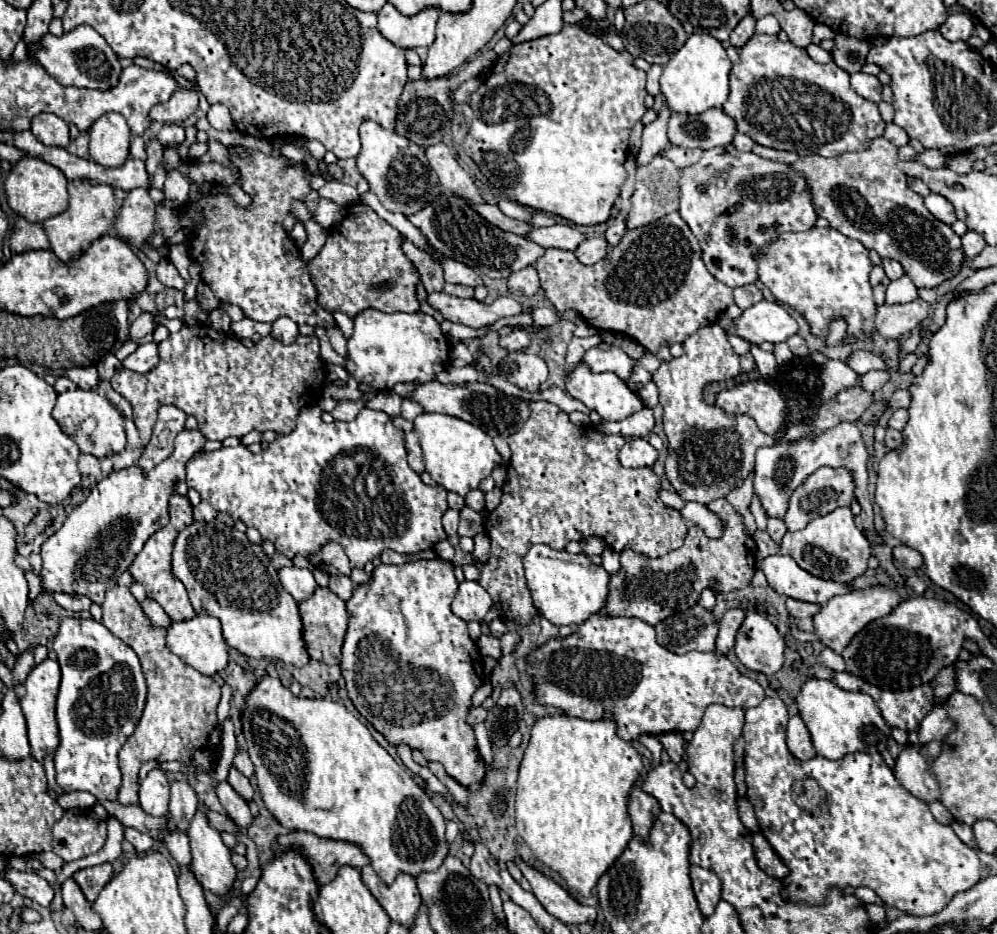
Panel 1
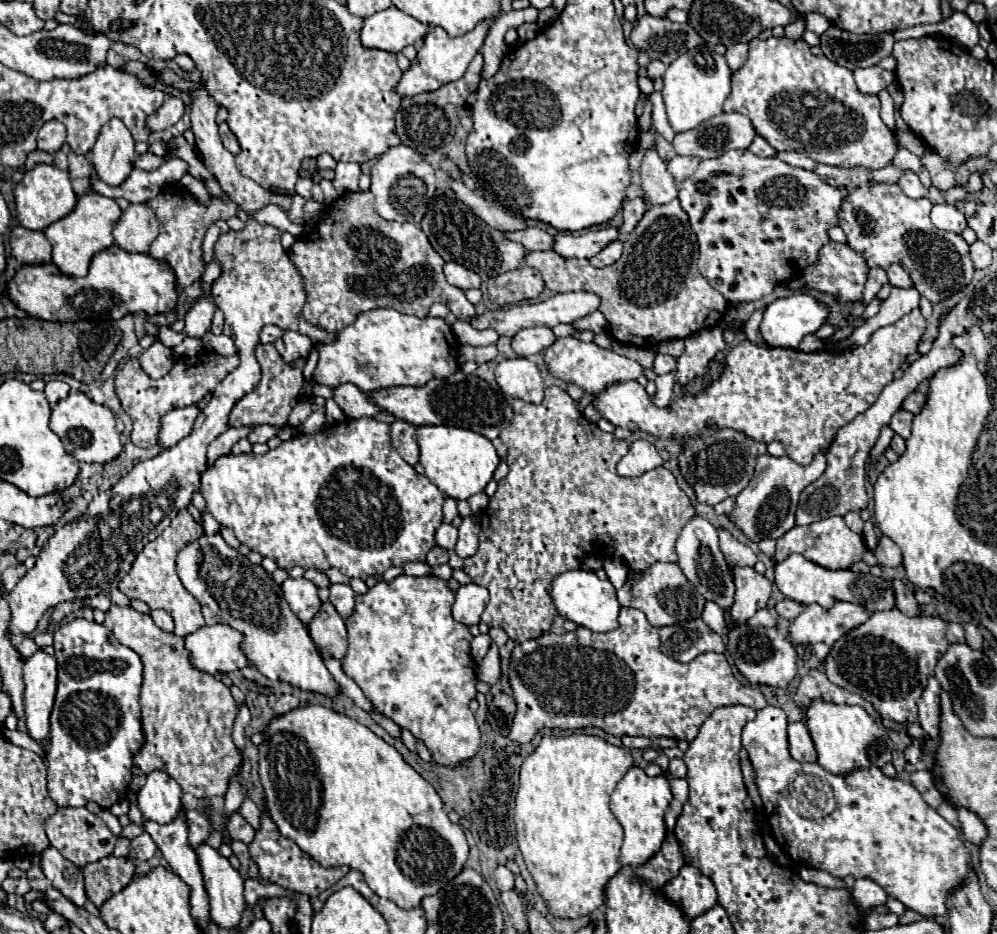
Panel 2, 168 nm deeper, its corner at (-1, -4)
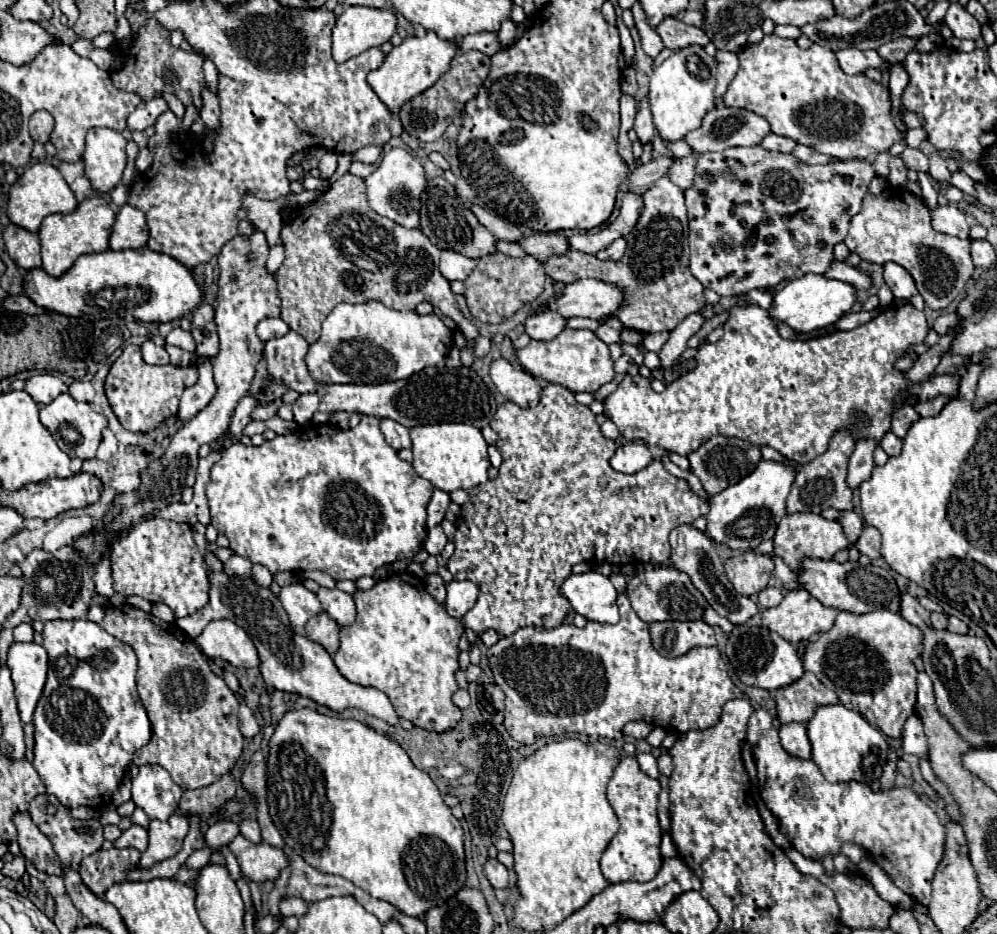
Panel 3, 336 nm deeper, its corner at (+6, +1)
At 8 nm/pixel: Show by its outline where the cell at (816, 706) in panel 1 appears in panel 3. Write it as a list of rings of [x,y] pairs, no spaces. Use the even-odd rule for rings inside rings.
[[[843,704],[819,706],[813,718],[807,722],[807,734],[813,746],[811,758],[829,782],[859,780],[871,784],[875,778],[881,776],[889,752],[885,734],[871,726],[857,710],[845,708]]]

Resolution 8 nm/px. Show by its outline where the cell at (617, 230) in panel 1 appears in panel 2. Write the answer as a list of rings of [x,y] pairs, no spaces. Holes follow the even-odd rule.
[[[636,197],[636,199],[626,201],[626,205],[624,205],[624,223],[620,227],[622,235],[630,233],[636,227],[636,223],[642,219],[646,209],[648,209],[648,203],[646,203],[644,197]]]

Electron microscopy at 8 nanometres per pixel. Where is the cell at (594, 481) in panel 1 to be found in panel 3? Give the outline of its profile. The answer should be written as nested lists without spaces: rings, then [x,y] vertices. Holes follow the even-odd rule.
[[[549,384],[543,388],[541,392],[541,400],[535,408],[519,408],[517,404],[513,404],[511,400],[507,400],[505,404],[501,404],[491,420],[491,428],[497,432],[499,440],[497,440],[497,450],[503,456],[503,464],[499,468],[499,476],[495,480],[489,480],[485,484],[475,486],[473,490],[469,490],[471,496],[471,504],[473,506],[461,506],[461,518],[463,518],[463,526],[457,526],[455,532],[455,554],[449,558],[447,568],[453,574],[455,580],[471,580],[479,586],[479,598],[475,602],[475,606],[463,616],[463,622],[467,628],[471,628],[473,632],[481,634],[489,628],[497,630],[501,636],[513,636],[513,632],[517,632],[519,628],[525,626],[545,626],[545,628],[555,628],[563,622],[563,618],[571,612],[569,602],[559,594],[559,586],[561,582],[571,574],[571,568],[577,562],[591,562],[591,564],[599,564],[599,562],[607,562],[607,564],[617,564],[617,566],[625,566],[625,564],[667,564],[669,562],[669,532],[673,528],[677,528],[683,522],[693,522],[697,520],[701,514],[709,512],[709,504],[705,500],[701,500],[699,496],[695,496],[689,486],[685,488],[685,480],[671,476],[665,466],[661,464],[661,460],[653,460],[647,468],[643,468],[637,474],[621,474],[615,472],[609,466],[609,458],[613,456],[613,452],[617,450],[617,444],[609,438],[605,438],[601,434],[601,428],[595,420],[595,414],[579,404],[575,400],[575,394],[559,384]]]

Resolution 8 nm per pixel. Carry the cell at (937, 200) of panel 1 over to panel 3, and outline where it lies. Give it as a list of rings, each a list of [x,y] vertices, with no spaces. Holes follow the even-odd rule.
[[[945,204],[945,206],[933,208],[931,226],[937,232],[957,236],[957,238],[967,238],[967,234],[969,234],[969,218],[955,204]]]

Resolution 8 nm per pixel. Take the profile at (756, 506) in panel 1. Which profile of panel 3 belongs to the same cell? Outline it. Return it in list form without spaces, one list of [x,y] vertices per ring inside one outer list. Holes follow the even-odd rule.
[[[773,556],[773,564],[775,564],[775,570],[773,574],[777,576],[777,580],[783,582],[783,586],[787,586],[789,590],[797,588],[797,578],[793,574],[793,570],[789,566],[785,566],[785,562],[779,558],[779,556]]]

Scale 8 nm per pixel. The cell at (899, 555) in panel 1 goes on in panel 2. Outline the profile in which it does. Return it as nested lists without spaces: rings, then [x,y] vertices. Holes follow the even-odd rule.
[[[884,535],[878,537],[878,545],[874,549],[874,557],[878,559],[880,565],[888,565],[888,567],[902,565],[902,553],[900,553],[898,545],[890,537],[884,537]]]

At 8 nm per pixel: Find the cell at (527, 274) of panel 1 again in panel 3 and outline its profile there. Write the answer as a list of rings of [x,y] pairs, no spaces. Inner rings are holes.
[[[501,252],[483,256],[477,262],[477,268],[473,270],[473,274],[465,280],[467,306],[477,320],[497,324],[503,318],[515,314],[523,304],[533,302],[543,292],[545,278],[547,278],[547,274],[543,272],[543,266],[533,256],[511,258]]]

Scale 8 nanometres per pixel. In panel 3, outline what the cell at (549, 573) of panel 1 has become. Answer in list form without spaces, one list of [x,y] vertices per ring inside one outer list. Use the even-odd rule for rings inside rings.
[[[589,570],[585,574],[571,574],[561,584],[559,592],[569,600],[571,608],[587,620],[617,624],[617,590],[607,576],[595,570]]]

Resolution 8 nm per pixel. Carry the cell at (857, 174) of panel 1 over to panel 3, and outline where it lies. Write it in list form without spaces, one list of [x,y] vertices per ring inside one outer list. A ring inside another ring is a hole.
[[[895,192],[869,194],[863,200],[861,212],[851,220],[849,232],[845,236],[849,252],[861,256],[871,264],[895,262],[903,266],[915,280],[919,294],[931,310],[947,308],[957,296],[963,294],[967,280],[973,274],[973,262],[969,254],[969,240],[961,240],[947,234],[937,234],[931,228],[927,206],[909,206]]]

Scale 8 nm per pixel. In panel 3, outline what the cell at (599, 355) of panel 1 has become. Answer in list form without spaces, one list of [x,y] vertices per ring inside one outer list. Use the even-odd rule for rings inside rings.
[[[563,330],[551,342],[531,340],[525,348],[517,350],[517,360],[533,376],[561,384],[571,392],[597,392],[603,384],[613,382],[615,378],[615,364],[607,344],[603,344],[591,330]]]

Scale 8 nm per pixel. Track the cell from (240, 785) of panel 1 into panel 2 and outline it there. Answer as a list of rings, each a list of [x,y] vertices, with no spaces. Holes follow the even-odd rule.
[[[244,799],[244,803],[242,803],[242,807],[240,807],[240,815],[258,831],[260,829],[260,809],[258,809],[258,805],[256,803],[252,803],[250,799]]]

